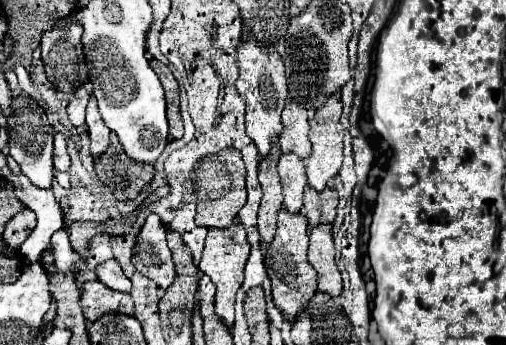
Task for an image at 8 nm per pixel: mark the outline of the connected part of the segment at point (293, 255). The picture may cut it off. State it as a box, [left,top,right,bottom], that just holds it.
[264,209,318,317]

